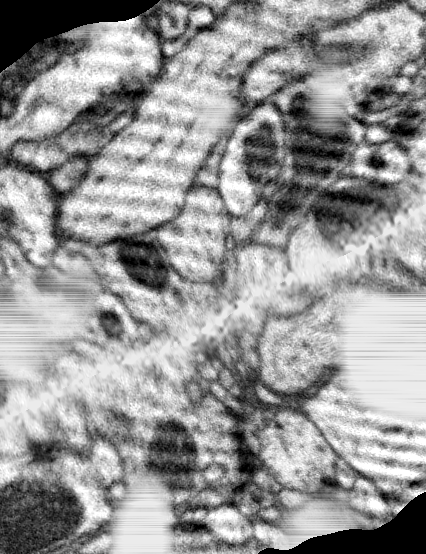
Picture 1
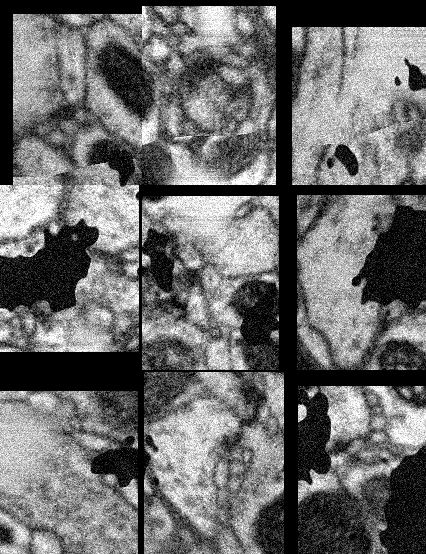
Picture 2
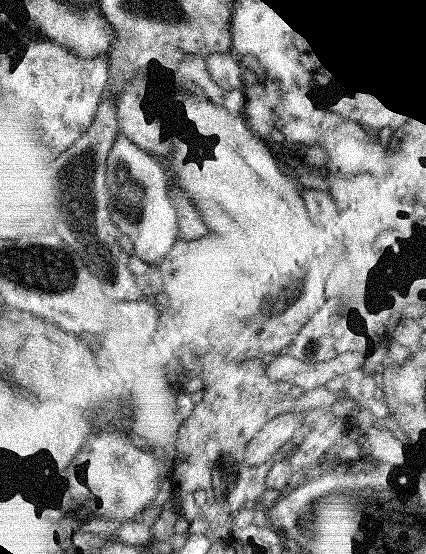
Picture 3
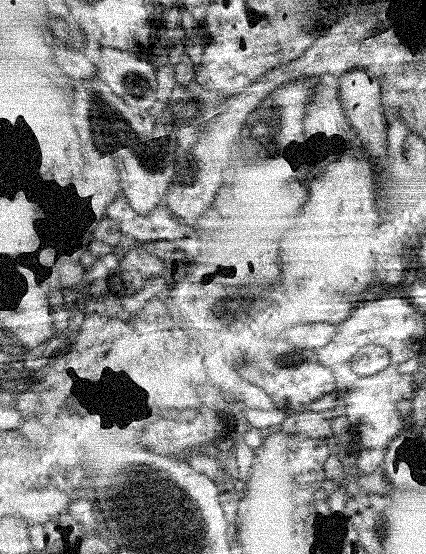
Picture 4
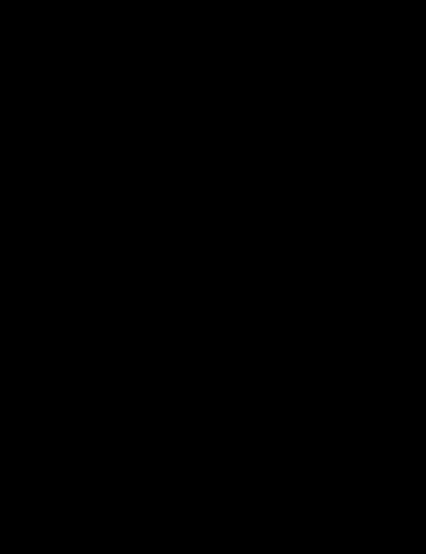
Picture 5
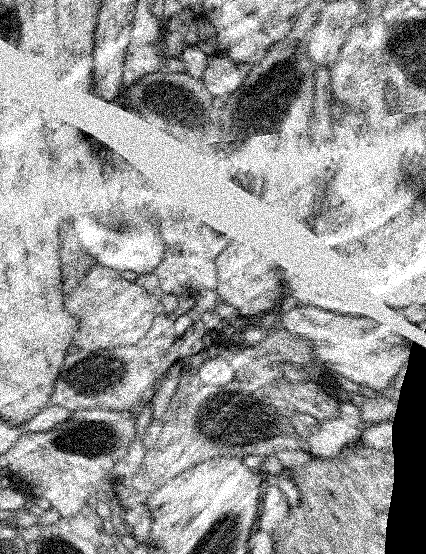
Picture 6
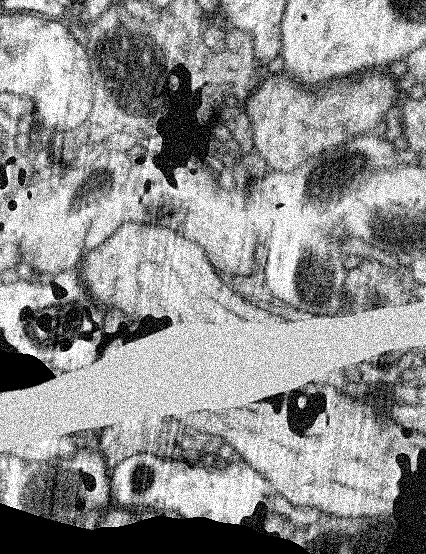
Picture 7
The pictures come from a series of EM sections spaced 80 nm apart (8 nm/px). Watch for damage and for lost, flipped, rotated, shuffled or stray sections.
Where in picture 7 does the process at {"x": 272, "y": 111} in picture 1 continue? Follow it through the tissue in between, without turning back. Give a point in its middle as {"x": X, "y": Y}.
{"x": 305, "y": 276}

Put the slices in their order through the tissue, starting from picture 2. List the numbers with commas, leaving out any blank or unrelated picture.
2, 7, 6, 1, 3, 4

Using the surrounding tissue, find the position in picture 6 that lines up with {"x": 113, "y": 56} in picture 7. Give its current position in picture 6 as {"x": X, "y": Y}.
{"x": 245, "y": 433}

